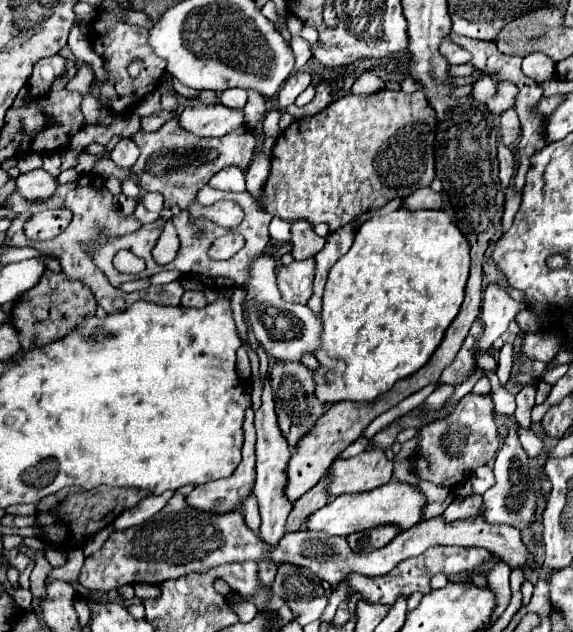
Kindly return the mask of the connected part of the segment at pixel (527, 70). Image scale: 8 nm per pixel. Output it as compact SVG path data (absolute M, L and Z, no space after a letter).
M533 54L523 58L523 74L543 84L547 80L555 80L555 62L545 54Z

